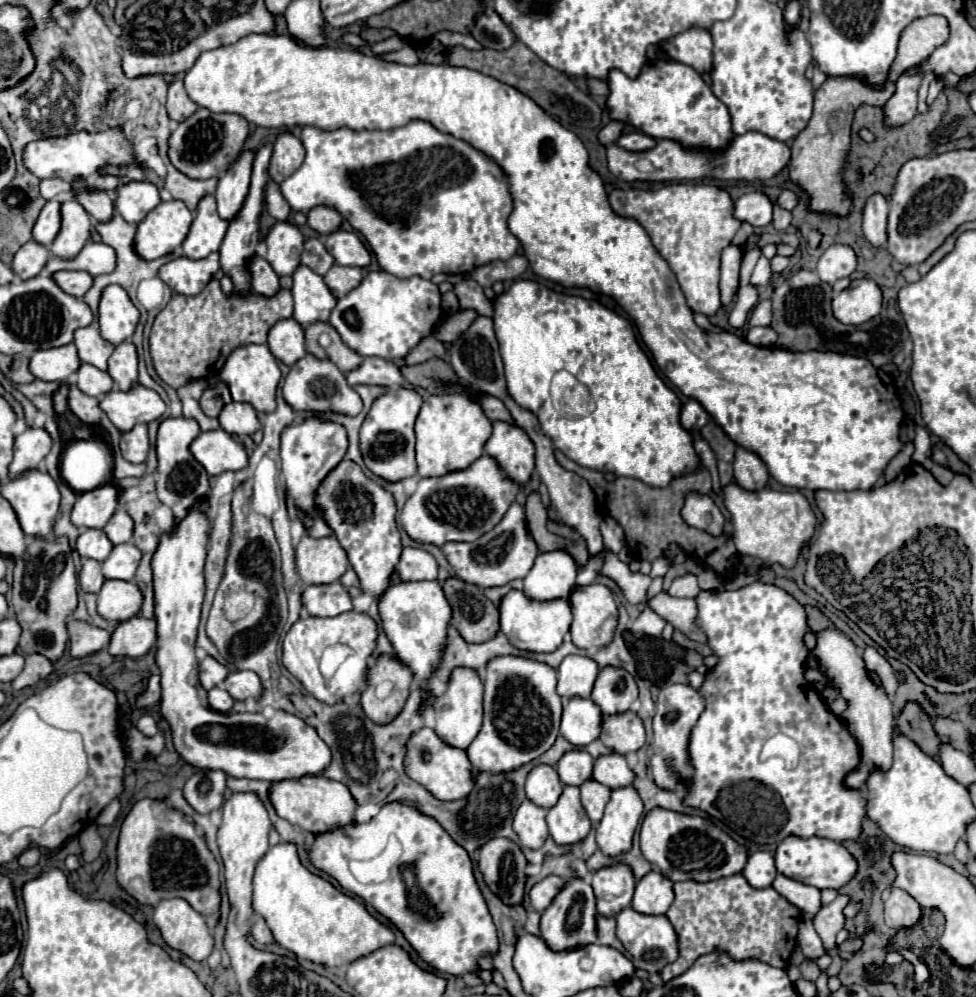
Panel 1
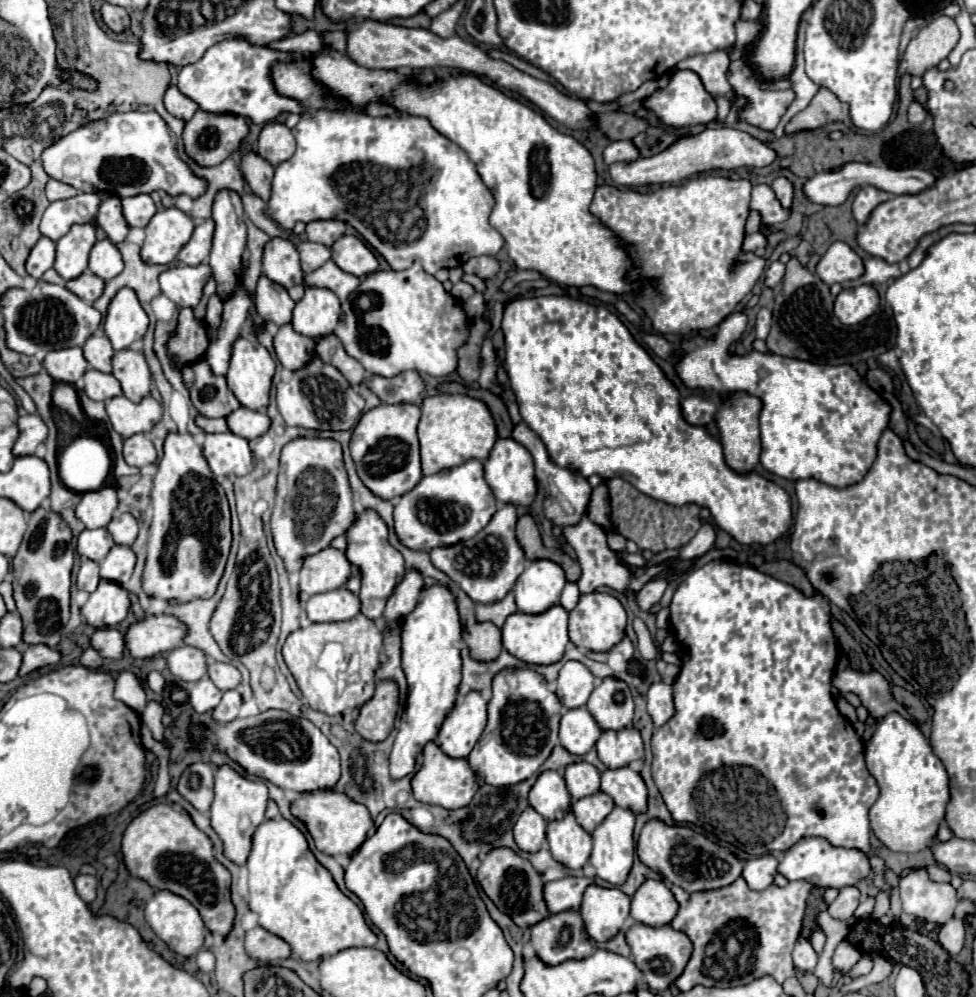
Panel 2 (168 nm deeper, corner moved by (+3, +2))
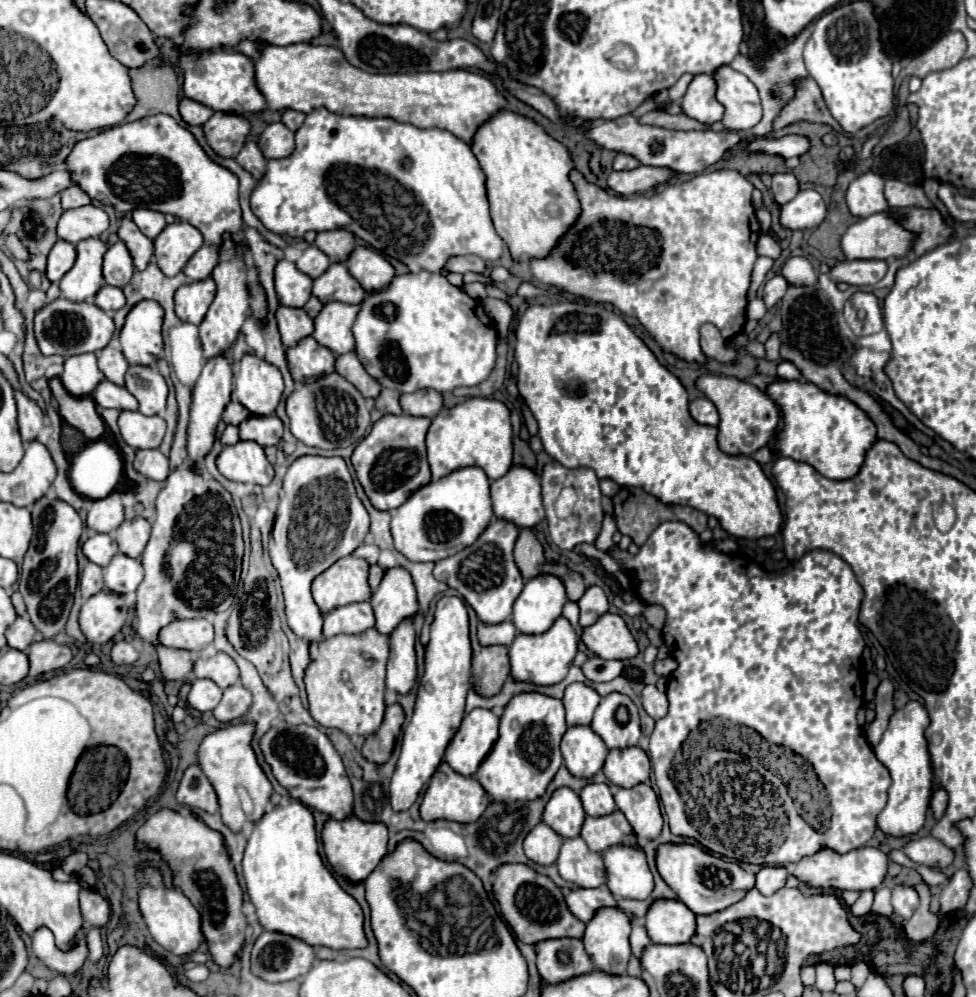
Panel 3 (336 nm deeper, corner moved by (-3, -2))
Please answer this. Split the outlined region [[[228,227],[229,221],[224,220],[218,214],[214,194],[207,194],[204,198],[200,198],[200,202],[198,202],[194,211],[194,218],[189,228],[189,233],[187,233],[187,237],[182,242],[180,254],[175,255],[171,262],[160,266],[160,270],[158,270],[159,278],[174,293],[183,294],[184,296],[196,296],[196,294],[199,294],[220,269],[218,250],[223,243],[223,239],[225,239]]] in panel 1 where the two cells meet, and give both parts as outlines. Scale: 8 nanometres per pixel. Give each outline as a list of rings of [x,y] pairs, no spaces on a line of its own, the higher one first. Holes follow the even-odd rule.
[[[207,194],[200,198],[194,211],[194,218],[187,237],[183,240],[180,254],[200,260],[208,254],[218,251],[226,236],[229,221],[218,214],[218,207],[214,194]]]
[[[218,251],[208,254],[206,258],[200,260],[192,260],[179,254],[175,255],[171,262],[160,266],[158,276],[174,293],[196,296],[213,279],[219,269]]]

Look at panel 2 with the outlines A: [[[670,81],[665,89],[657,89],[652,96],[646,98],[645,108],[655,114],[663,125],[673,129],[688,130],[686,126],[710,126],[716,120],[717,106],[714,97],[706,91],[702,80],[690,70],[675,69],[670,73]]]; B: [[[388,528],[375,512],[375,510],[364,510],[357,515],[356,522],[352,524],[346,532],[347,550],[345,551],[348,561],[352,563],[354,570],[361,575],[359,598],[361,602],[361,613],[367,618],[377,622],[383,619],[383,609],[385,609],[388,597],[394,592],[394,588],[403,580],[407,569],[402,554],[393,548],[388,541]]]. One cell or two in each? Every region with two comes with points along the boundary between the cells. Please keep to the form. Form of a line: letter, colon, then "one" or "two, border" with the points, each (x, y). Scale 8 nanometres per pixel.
A: one
B: one

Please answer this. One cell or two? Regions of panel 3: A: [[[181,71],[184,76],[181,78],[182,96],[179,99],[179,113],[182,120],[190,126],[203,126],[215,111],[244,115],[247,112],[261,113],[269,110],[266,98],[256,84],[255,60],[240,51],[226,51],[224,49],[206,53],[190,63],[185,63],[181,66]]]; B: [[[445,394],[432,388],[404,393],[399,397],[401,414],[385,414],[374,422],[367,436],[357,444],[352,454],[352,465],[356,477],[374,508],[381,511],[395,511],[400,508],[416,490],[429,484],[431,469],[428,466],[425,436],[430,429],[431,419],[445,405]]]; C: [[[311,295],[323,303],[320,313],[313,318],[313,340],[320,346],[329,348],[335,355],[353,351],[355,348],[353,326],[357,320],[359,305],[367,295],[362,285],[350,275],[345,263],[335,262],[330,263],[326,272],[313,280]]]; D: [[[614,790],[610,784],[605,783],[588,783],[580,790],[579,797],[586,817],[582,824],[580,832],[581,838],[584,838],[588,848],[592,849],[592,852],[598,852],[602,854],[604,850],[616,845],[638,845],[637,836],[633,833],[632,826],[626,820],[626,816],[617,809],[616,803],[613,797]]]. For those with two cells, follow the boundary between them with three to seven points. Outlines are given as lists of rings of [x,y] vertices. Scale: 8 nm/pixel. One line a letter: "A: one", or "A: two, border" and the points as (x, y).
A: two, border (182, 96), (190, 97), (215, 110)
B: two, border (402, 413), (420, 415), (430, 419)
C: two, border (323, 304), (328, 301), (337, 300), (358, 305)
D: two, border (616, 809), (603, 815), (587, 815)

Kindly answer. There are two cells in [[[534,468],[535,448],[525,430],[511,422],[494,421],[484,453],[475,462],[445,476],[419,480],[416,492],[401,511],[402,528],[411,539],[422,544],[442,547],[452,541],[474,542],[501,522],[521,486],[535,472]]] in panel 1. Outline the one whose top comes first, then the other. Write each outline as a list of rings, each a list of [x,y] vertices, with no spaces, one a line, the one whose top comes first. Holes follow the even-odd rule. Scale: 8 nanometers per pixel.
[[[494,421],[484,453],[497,461],[502,473],[520,486],[525,485],[535,472],[534,444],[517,424]]]
[[[483,453],[463,470],[440,477],[422,477],[417,490],[406,500],[400,518],[402,528],[417,543],[442,547],[446,542],[474,542],[493,530],[511,504],[521,486],[506,477],[489,454]]]

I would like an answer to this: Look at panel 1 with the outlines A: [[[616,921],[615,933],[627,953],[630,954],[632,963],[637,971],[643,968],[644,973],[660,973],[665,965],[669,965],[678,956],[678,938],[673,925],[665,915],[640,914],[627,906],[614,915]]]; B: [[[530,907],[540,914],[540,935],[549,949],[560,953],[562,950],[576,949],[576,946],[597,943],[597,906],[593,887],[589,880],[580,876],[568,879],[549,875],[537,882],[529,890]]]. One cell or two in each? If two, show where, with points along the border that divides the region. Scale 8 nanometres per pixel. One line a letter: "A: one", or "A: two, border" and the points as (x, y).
A: one
B: two, border (566, 879), (548, 906), (540, 914)

